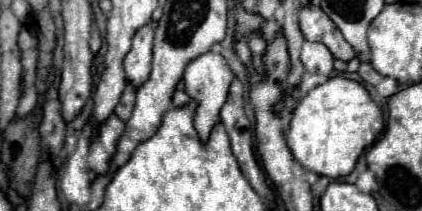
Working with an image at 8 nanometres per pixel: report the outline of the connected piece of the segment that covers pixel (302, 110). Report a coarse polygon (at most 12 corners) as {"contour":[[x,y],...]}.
{"contour":[[334,76],[294,108],[300,166],[340,178],[384,128],[364,86]]}

